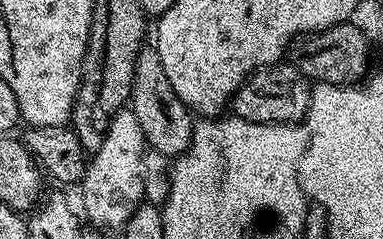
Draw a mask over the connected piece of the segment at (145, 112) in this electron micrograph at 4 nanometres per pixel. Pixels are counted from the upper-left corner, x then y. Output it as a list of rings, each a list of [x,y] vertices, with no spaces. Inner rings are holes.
[[[154,49],[139,52],[135,62],[129,109],[137,117],[137,125],[141,125],[141,133],[150,150],[168,157],[178,157],[187,152],[191,144],[193,115],[177,97],[177,93],[173,93],[173,85],[169,85],[169,77],[165,77],[161,57]]]

